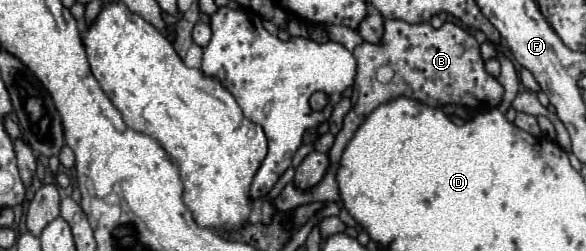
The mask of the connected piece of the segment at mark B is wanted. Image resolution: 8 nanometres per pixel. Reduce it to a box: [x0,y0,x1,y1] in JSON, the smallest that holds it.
[270,20,504,212]

